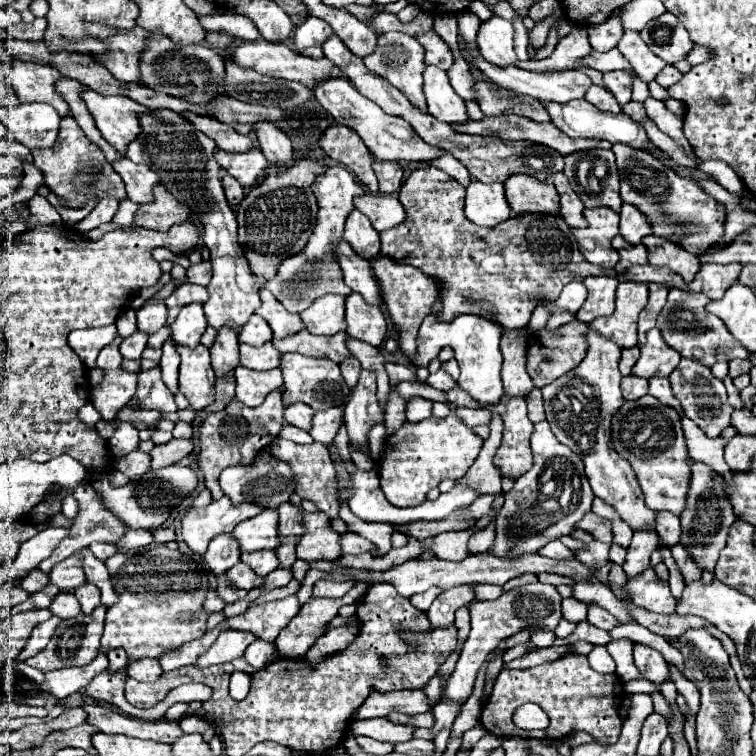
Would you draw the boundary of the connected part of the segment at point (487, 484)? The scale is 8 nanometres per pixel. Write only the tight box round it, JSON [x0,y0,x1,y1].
[462,415,502,497]

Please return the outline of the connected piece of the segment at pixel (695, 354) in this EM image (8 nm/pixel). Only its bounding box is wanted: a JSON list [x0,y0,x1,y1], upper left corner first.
[656,289,748,365]

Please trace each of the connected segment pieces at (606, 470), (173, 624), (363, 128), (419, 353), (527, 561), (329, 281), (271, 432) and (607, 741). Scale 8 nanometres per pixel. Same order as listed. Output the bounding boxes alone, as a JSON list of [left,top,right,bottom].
[[546,331,656,531],[102,545,210,661],[314,79,444,161],[410,297,504,407],[386,553,590,597],[266,165,364,313],[198,387,284,499],[480,653,624,745]]

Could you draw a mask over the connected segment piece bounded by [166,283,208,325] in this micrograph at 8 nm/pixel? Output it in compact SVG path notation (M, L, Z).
M184 283L180 285L168 299L168 325L178 317L180 309L188 303L206 303L208 301L208 289L202 285L192 285L192 283Z

